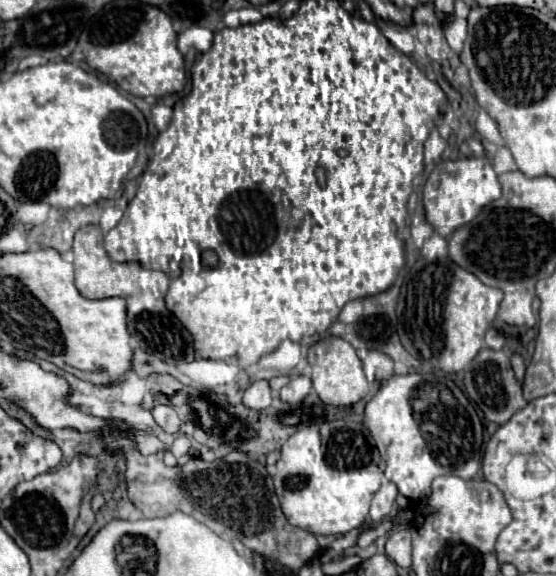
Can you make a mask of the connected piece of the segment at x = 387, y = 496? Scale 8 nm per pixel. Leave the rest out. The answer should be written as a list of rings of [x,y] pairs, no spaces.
[[[387,481],[381,485],[381,489],[375,493],[373,503],[371,503],[371,511],[369,517],[373,519],[373,523],[383,521],[385,517],[389,517],[395,511],[395,497],[397,497],[397,487],[395,483]]]

